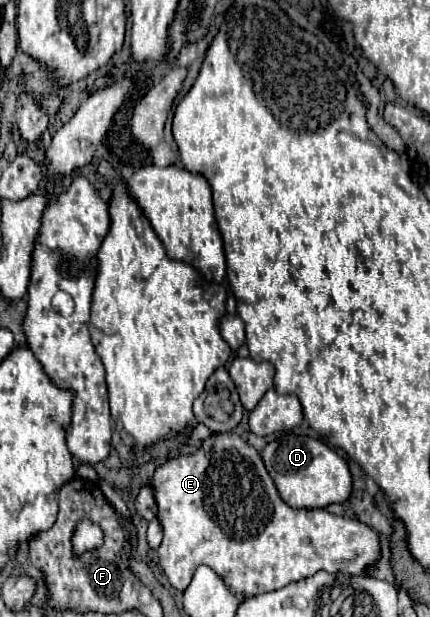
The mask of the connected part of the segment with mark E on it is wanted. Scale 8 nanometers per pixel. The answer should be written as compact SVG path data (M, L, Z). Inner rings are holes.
M235 432L211 434L199 444L197 452L179 454L177 458L161 464L153 474L153 490L157 518L163 528L163 542L157 550L159 566L179 592L189 586L195 568L201 564L213 568L213 572L223 578L231 594L253 596L279 590L281 586L309 578L319 570L327 570L331 574L363 574L379 560L377 532L357 518L333 516L321 508L295 510L287 506L267 474L259 452L247 442L247 438Z

